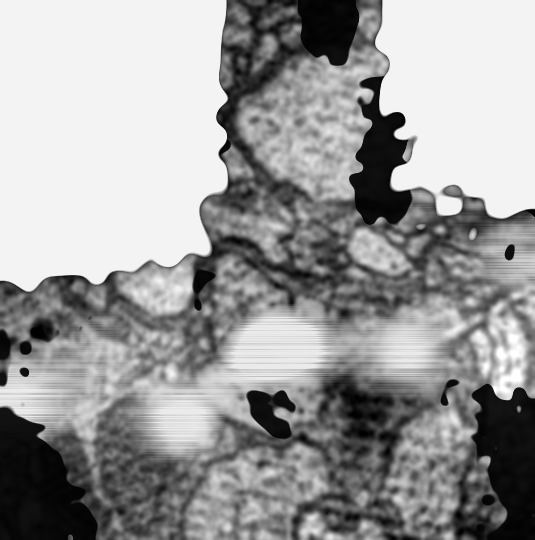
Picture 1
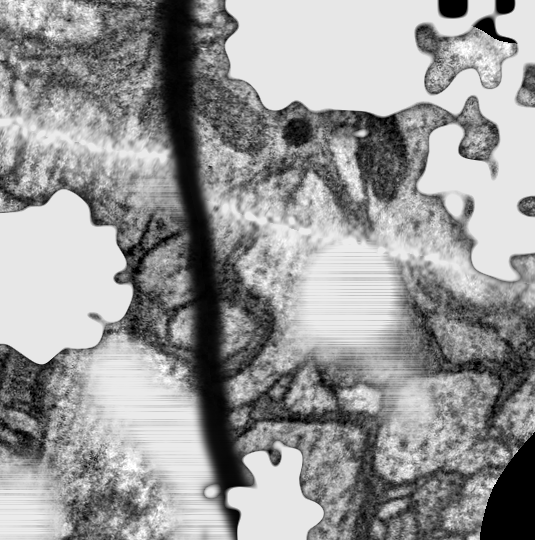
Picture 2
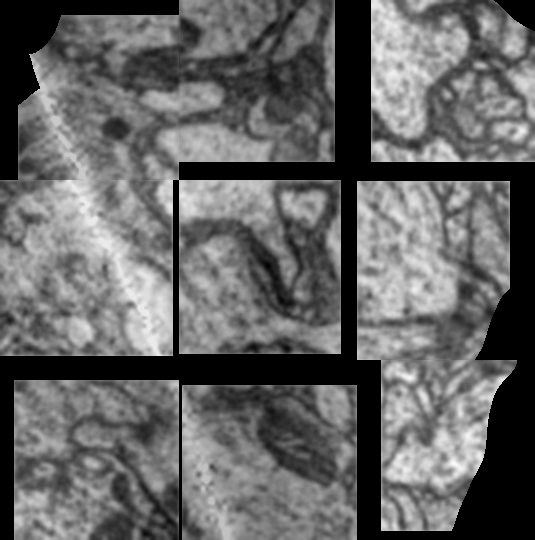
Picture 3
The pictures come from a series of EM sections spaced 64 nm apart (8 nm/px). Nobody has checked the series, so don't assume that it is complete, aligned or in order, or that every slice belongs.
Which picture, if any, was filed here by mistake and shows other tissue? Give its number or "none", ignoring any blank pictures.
none

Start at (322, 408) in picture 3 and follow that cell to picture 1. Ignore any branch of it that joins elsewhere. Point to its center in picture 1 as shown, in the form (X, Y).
(370, 250)

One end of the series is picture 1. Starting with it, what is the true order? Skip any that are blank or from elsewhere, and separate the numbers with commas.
1, 2, 3

